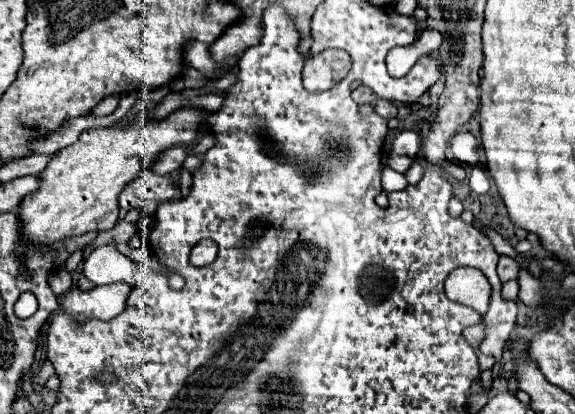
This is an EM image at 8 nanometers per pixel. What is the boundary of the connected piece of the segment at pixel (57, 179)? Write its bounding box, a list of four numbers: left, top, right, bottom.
[17,108,203,248]

